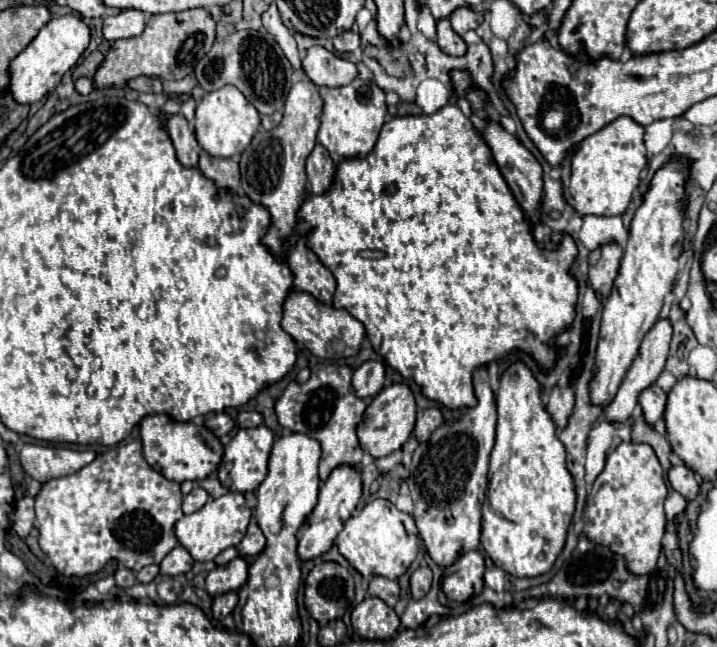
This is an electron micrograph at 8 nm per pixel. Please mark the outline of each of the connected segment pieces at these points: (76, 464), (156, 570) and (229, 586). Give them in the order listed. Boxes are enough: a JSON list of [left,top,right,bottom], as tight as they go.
[[20,444,94,484],[136,566,160,584],[206,558,248,596]]

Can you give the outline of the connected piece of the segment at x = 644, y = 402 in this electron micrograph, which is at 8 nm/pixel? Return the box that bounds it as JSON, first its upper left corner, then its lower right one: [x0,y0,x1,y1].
[638,384,666,424]

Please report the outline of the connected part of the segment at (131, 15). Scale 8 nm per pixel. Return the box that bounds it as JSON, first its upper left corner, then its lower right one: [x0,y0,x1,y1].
[104,10,146,40]

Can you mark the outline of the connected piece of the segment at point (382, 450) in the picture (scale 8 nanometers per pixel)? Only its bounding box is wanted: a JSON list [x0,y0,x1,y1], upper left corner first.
[358,384,416,458]

